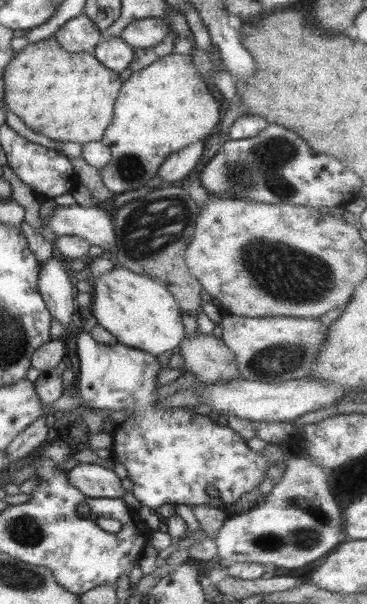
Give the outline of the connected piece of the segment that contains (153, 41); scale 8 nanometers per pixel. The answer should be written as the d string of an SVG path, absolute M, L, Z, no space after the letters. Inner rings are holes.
M152 17L132 21L119 36L134 49L156 47L168 36L169 27L160 18Z

